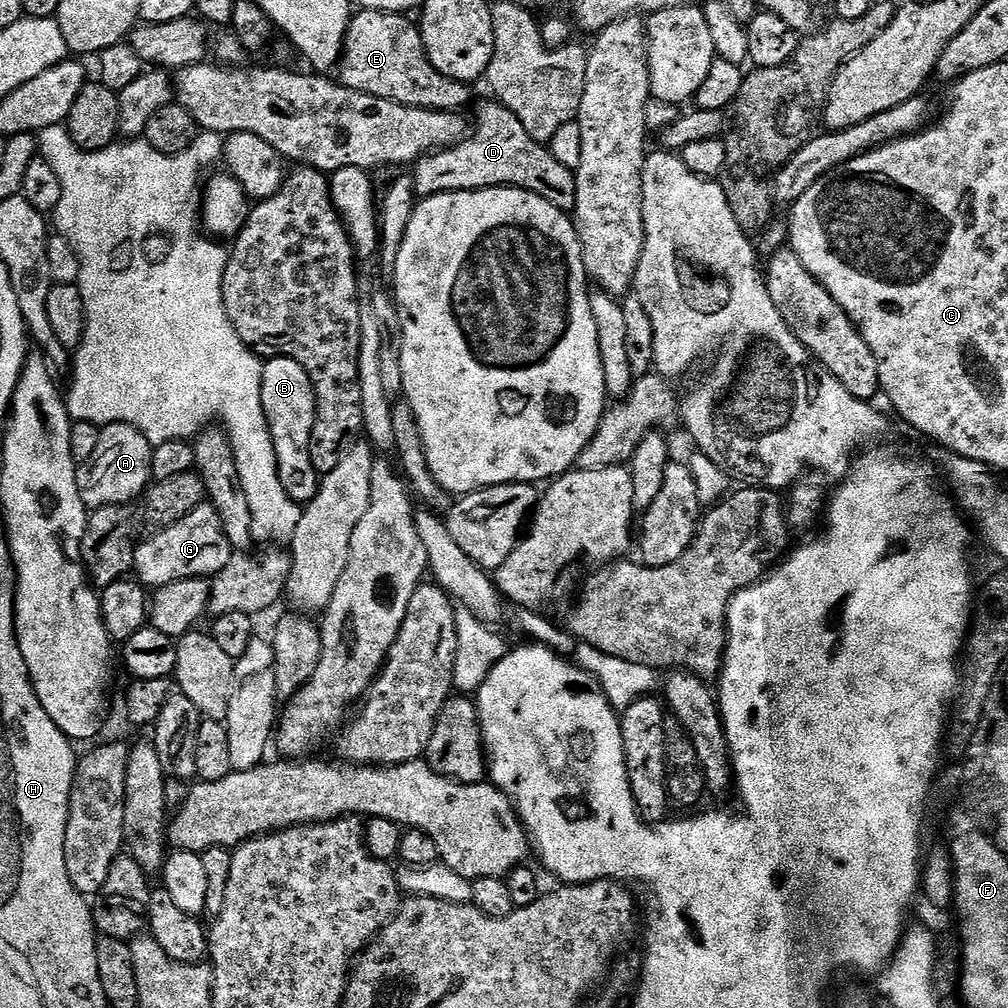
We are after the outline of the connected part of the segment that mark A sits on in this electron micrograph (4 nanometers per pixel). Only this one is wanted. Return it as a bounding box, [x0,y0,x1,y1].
[76,424,154,508]

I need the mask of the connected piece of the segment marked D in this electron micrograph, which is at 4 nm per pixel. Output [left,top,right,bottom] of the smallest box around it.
[414,103,576,213]

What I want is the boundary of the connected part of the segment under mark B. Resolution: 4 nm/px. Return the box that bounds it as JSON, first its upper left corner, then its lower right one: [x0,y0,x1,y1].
[262,357,322,490]

